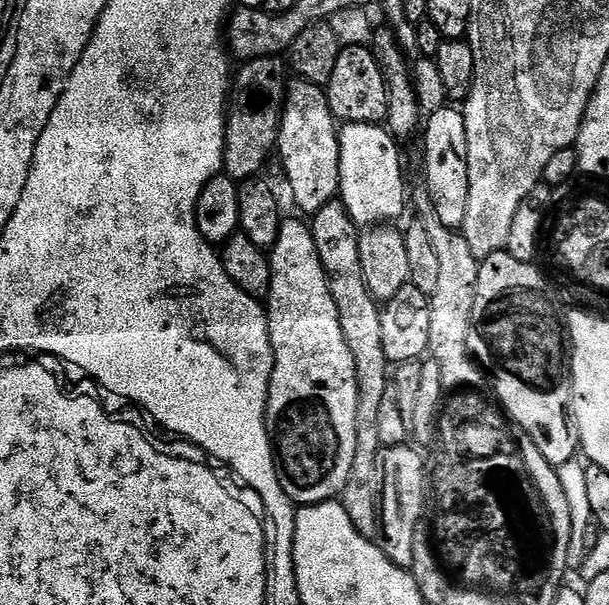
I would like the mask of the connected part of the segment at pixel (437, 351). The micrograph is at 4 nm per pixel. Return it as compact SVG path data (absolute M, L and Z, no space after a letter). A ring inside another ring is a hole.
M419 189L416 195L414 192L413 207L419 210L418 218L426 221L429 241L433 241L433 250L437 253L437 265L439 265L437 290L429 297L431 300L430 358L441 365L444 388L478 388L475 386L482 381L483 375L485 379L485 371L469 349L469 329L473 321L473 301L477 297L477 277L481 260L473 257L473 249L469 249L469 241L465 241L462 233L441 225L439 219L432 217L431 198L426 189Z

